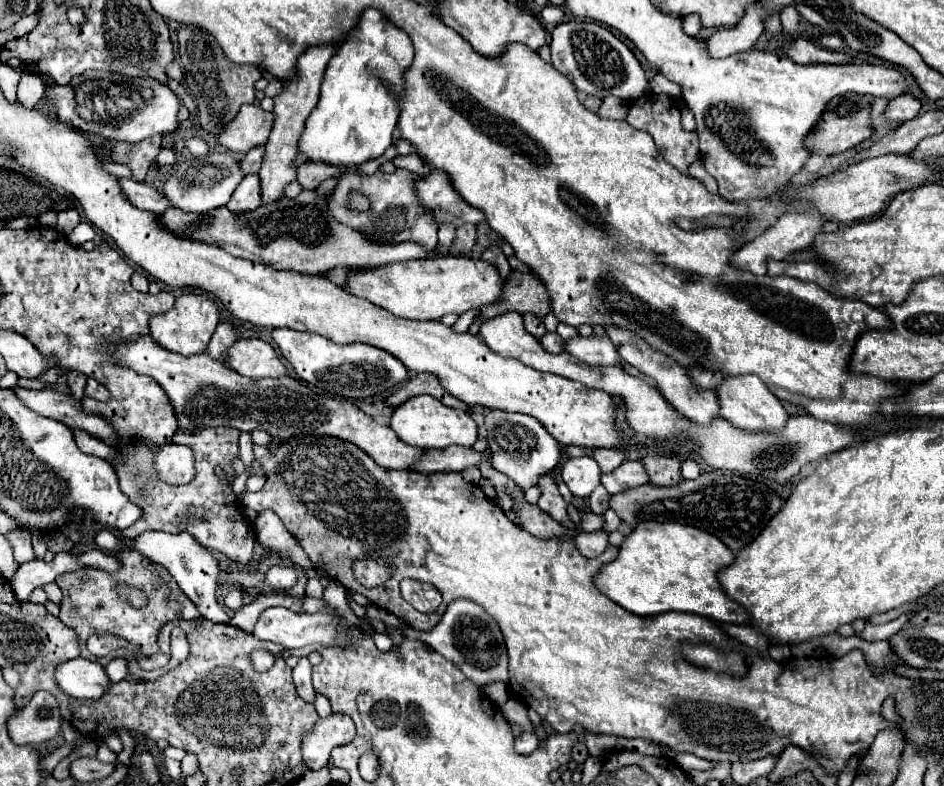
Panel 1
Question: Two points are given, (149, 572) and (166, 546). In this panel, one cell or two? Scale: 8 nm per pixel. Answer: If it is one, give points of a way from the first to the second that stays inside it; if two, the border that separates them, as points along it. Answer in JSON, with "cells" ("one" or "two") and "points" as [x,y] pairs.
{"cells":"two","points":[[128,548],[128,550],[137,551],[137,553],[144,555],[153,563],[163,565],[173,576],[180,590],[195,603],[200,616]]}

